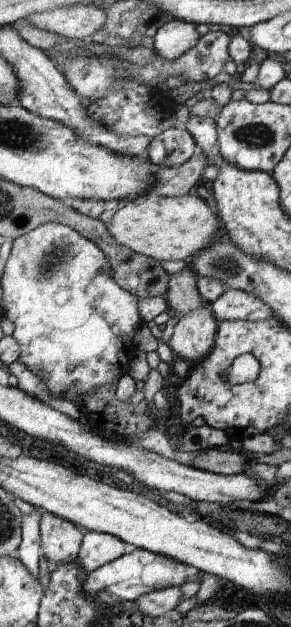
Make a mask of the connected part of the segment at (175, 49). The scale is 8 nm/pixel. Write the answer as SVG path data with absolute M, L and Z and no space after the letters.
M173 19L157 33L154 52L167 61L176 61L199 43L197 24Z

